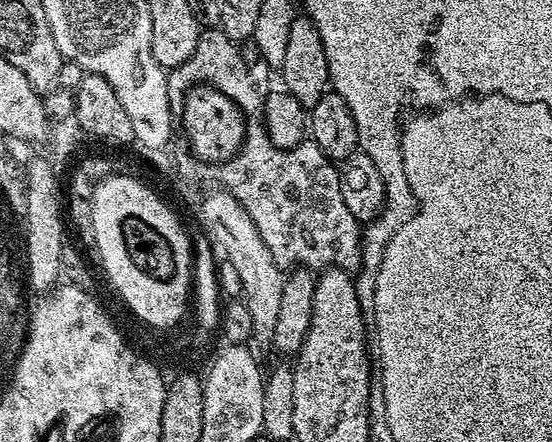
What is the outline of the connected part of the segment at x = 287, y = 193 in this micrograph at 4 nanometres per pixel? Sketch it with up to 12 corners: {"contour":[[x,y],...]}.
{"contour":[[286,150],[266,216],[283,270],[354,270],[360,222],[346,216],[335,161]]}

